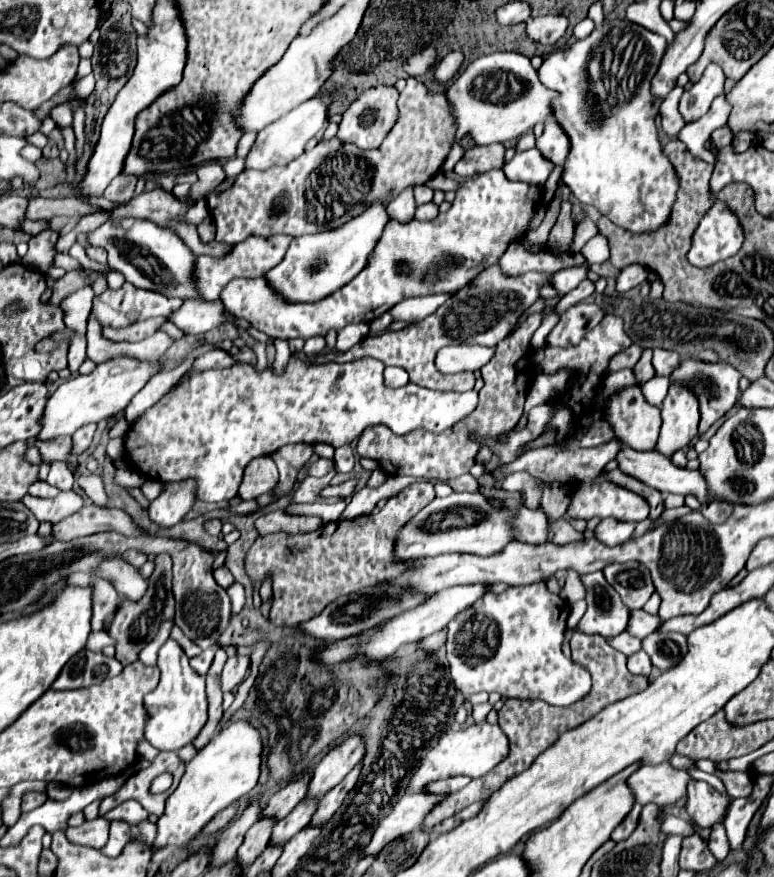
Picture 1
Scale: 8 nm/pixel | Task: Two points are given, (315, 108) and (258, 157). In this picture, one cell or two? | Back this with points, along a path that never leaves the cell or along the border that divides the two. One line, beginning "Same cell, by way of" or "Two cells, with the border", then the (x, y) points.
Same cell, by way of (268, 154)

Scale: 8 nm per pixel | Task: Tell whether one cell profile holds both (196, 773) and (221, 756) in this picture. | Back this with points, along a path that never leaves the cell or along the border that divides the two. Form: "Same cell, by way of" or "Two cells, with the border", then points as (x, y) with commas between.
Same cell, by way of (208, 768)

